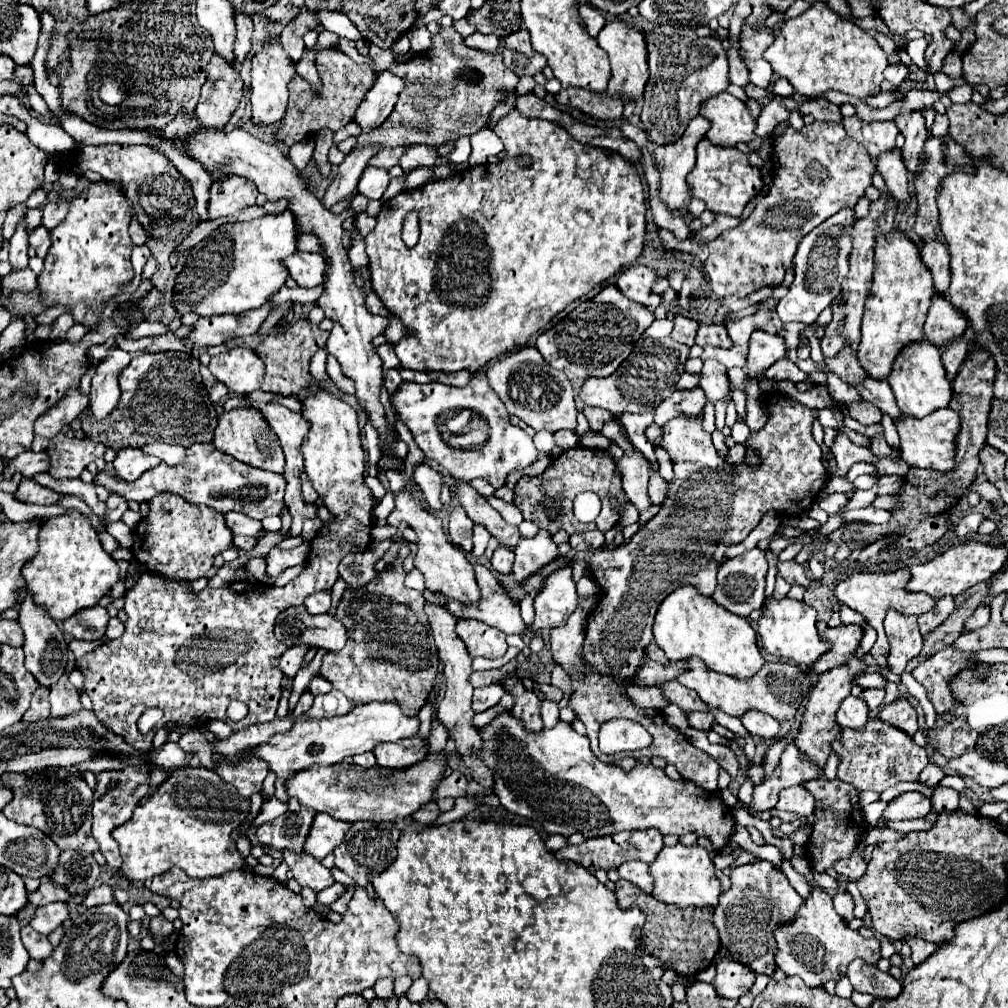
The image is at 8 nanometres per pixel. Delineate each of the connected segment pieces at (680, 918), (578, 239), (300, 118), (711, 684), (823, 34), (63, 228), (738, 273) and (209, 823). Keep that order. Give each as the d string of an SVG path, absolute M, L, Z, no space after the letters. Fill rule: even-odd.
M616 881L614 893L622 909L640 907L646 913L646 935L642 937L640 945L642 953L660 959L664 967L672 967L680 975L700 973L712 963L716 951L720 949L720 937L712 921L712 907L680 909L676 905L660 903L652 895L640 893L640 889L636 889L636 885L632 885L630 881Z
M516 109L508 113L502 121L496 123L494 133L502 139L506 157L496 163L484 163L478 167L468 167L464 171L458 171L450 175L448 179L438 179L432 183L426 183L416 189L406 189L394 199L386 201L382 205L382 211L376 217L376 227L372 233L366 235L366 253L370 257L370 281L372 289L380 297L380 301L386 305L386 309L400 317L400 321L410 329L410 335L394 345L395 353L404 369L417 371L462 371L468 369L476 373L482 365L488 361L494 361L502 355L506 355L512 349L518 349L526 345L526 341L544 329L544 325L558 315L562 309L566 309L574 299L586 295L594 285L600 285L610 275L614 275L618 269L624 269L626 265L634 263L642 249L644 249L644 235L646 235L646 203L644 203L644 187L638 177L638 169L632 161L624 161L618 153L612 153L608 149L596 149L590 145L580 145L570 133L566 133L564 127L558 127L552 121L544 119L528 119L520 115ZM528 155L530 165L522 167L520 157ZM416 211L420 221L420 241L414 247L406 247L402 241L402 223L406 213Z
M328 47L318 51L318 75L322 85L320 91L312 91L312 85L304 77L296 75L296 81L292 81L286 115L280 121L280 125L274 129L270 143L290 147L294 143L304 141L310 135L316 135L322 129L338 131L346 127L354 119L360 101L364 101L366 91L372 87L372 81L376 81L376 71L368 63L360 65L352 61L338 47Z
M690 657L686 661L688 669L678 675L678 681L690 689L696 689L700 699L712 707L724 709L728 715L740 717L748 709L758 709L772 715L778 721L792 719L796 715L798 705L804 701L808 689L812 687L810 675L804 671L792 673L792 663L784 661L768 661L756 675L748 681L740 681L738 677L726 677L724 673L716 673L704 665L698 657Z
M814 3L798 17L786 19L774 43L764 51L774 73L788 79L794 89L808 97L818 97L828 89L864 99L880 91L884 69L890 65L884 49L856 23L840 17L824 3Z
M90 183L70 201L70 211L60 225L50 231L52 247L44 259L44 269L38 275L38 291L48 307L64 305L76 323L94 329L108 301L124 293L124 285L134 279L130 263L132 241L128 225L132 219L130 203L122 197L116 183Z
M814 121L812 125L794 131L790 123L780 123L776 131L780 133L770 135L774 173L770 193L756 205L748 221L720 233L708 243L710 257L704 263L704 269L716 297L746 297L764 285L780 283L784 271L792 265L798 243L842 207L854 207L870 185L870 175L876 169L864 147L850 139L842 125ZM792 199L802 201L792 203ZM800 207L804 209L802 213L798 211Z
M180 767L168 775L168 779L158 785L154 793L150 793L136 809L130 821L116 827L112 831L112 837L120 845L122 853L122 867L120 873L130 881L148 881L154 875L166 873L172 867L180 867L188 877L192 879L204 879L204 877L218 877L234 869L244 867L244 859L232 845L230 833L234 827L238 827L250 811L250 801L240 797L236 787L226 783L222 777L218 777L214 771L204 767Z

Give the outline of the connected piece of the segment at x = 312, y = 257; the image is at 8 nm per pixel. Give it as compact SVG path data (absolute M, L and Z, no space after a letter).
M298 251L290 257L286 257L284 265L290 271L290 277L294 277L294 281L300 287L316 287L316 285L324 283L326 261L316 253Z

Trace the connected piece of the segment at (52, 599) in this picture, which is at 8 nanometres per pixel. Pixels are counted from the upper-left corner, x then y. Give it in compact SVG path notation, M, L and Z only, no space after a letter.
M76 509L66 515L46 517L40 521L38 553L22 567L34 601L44 605L56 621L64 621L80 609L92 607L118 581L118 563L102 549L100 537L90 519Z

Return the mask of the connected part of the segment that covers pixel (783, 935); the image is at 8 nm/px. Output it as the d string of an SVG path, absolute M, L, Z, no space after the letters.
M812 887L810 895L804 897L804 905L798 909L792 921L776 927L774 939L778 945L776 965L786 975L798 975L810 987L822 987L826 981L842 979L854 957L862 957L872 965L876 965L880 959L880 941L864 939L858 931L852 931L834 911L832 897L818 887Z

